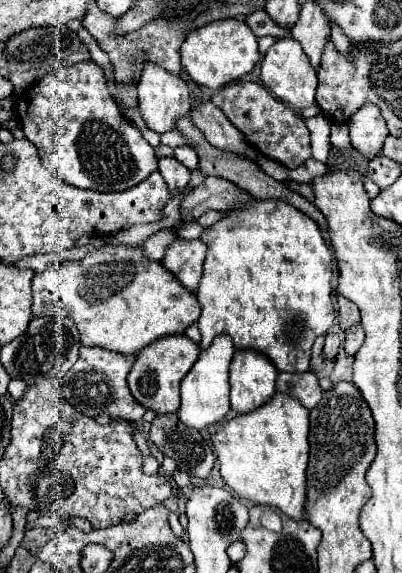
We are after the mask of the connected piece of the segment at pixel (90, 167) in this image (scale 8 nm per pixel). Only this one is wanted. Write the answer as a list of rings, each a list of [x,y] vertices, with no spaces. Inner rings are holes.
[[[92,60],[58,68],[22,92],[16,100],[16,118],[24,136],[38,148],[46,168],[76,188],[128,190],[158,168],[154,148],[142,138],[134,122],[122,116],[106,88],[102,68]]]

